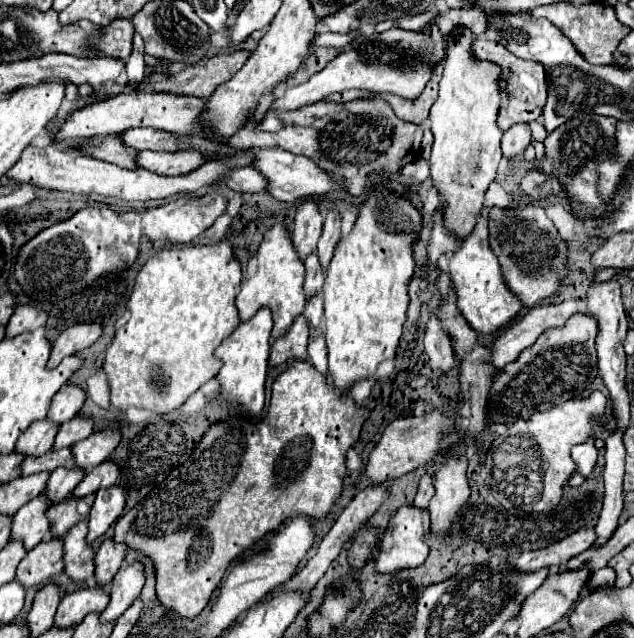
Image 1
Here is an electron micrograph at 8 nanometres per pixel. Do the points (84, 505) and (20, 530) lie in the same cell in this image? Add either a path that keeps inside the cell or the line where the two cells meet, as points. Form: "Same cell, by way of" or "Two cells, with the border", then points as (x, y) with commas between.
Two cells, with the border (48, 536), (50, 523), (47, 519), (46, 512), (52, 504)

